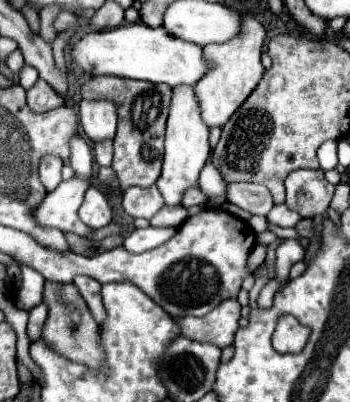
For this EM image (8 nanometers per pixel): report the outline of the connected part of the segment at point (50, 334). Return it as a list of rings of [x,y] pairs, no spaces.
[[[46,282],[44,288],[44,302],[50,308],[50,314],[46,318],[44,324],[44,332],[42,338],[54,348],[58,350],[62,356],[66,356],[68,360],[76,360],[82,364],[88,364],[92,368],[98,368],[98,364],[102,362],[102,346],[98,342],[98,324],[92,320],[92,312],[88,308],[88,304],[84,302],[82,294],[78,292],[78,288],[74,284],[52,284]]]

